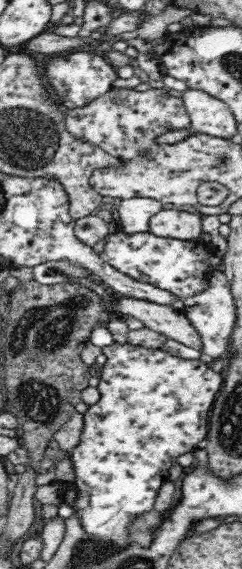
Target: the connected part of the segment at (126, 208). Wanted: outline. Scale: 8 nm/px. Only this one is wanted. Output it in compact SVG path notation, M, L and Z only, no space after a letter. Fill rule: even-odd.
M131 198L119 204L119 229L125 233L149 231L149 220L163 209L163 203L151 198Z

